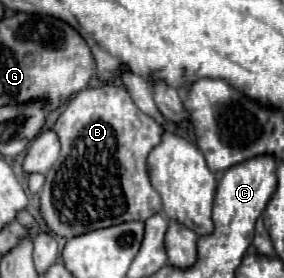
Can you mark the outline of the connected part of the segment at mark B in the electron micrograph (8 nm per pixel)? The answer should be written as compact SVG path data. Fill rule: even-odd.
M104 84L100 88L86 88L78 92L56 120L54 132L62 142L62 152L50 168L48 180L44 182L40 194L40 210L50 232L62 238L72 238L128 220L144 222L150 216L162 212L162 200L146 174L146 156L160 142L164 128L156 120L150 120L150 116L144 112L138 112L138 106L134 100L130 100L126 88Z

